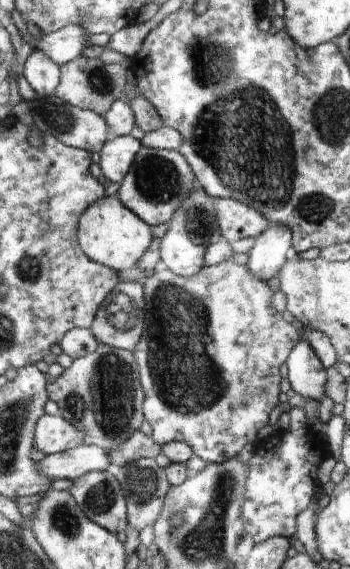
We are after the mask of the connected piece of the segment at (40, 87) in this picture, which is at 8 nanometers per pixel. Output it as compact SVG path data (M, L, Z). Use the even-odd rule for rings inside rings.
M32 50L23 64L22 74L38 96L51 96L60 83L59 66L45 50Z

